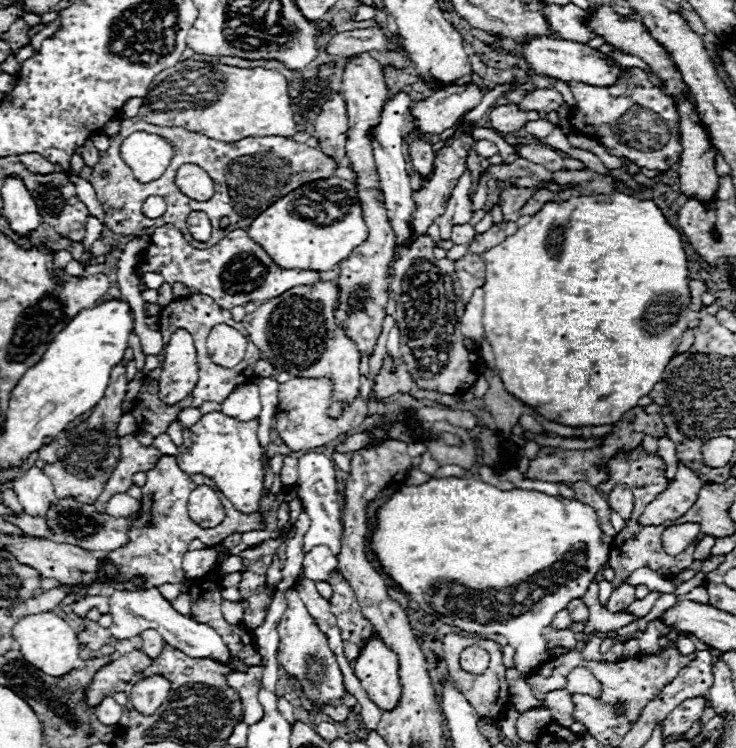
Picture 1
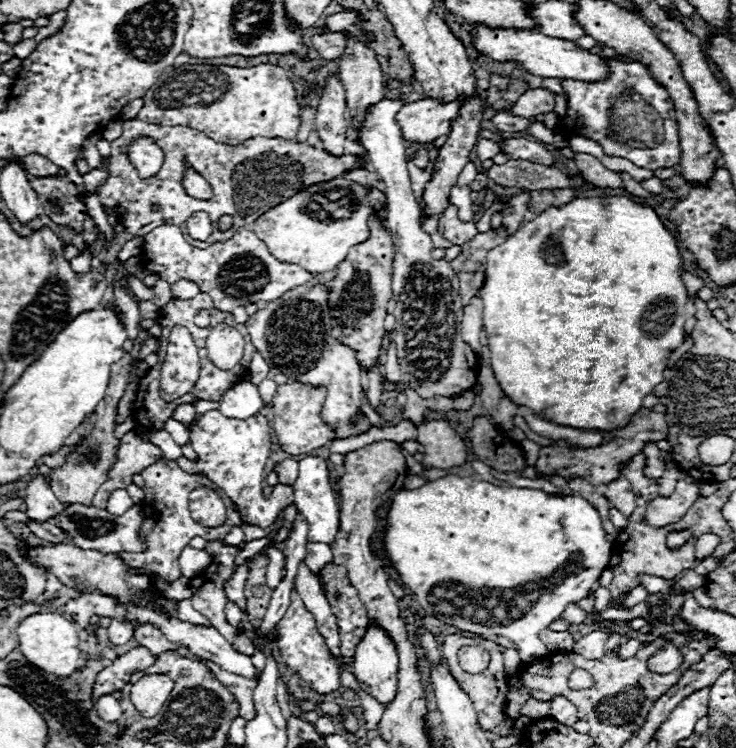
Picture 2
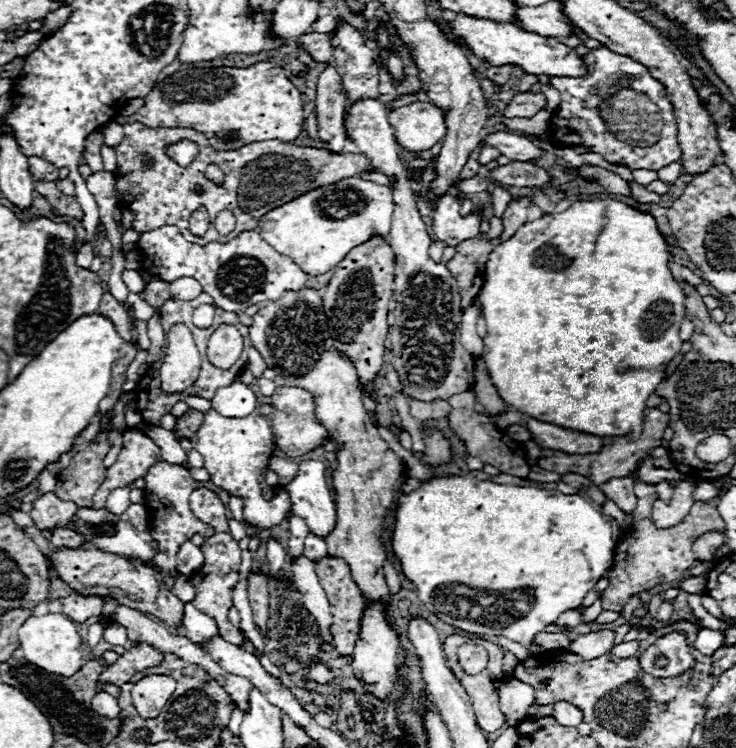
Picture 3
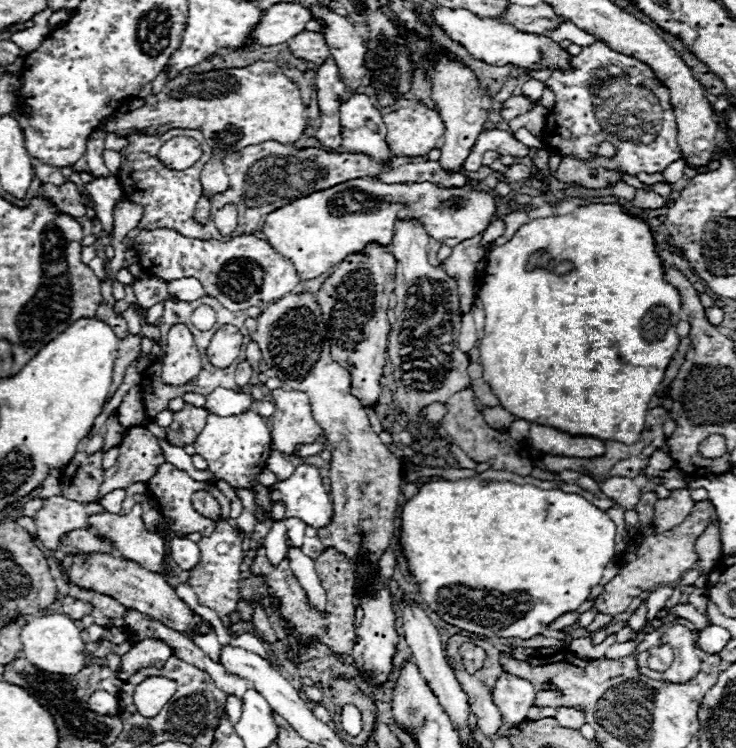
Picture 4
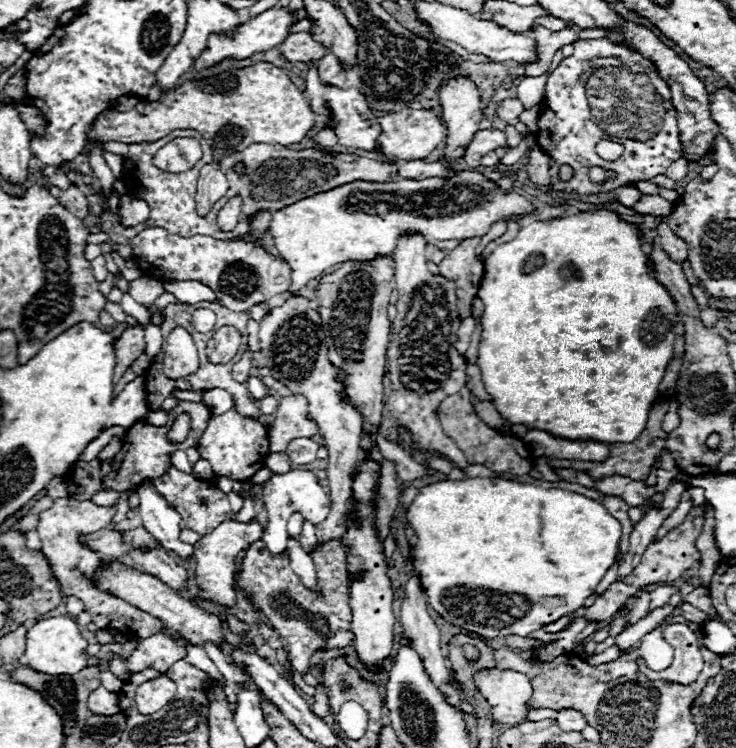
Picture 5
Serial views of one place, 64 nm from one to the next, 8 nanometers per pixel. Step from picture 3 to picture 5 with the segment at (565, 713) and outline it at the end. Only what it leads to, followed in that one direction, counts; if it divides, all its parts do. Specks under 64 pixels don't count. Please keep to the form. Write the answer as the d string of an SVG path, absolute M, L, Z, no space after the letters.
M562 710L562 712L558 712L556 722L558 722L558 726L562 730L570 730L570 732L582 732L584 726L586 726L586 720L578 710Z

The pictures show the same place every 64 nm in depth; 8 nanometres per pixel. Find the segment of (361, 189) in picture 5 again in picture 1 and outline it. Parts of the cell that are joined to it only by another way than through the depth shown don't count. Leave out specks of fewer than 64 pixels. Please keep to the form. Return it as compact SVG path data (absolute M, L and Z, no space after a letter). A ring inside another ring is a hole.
M332 176L308 182L274 202L274 206L264 210L248 226L248 234L282 268L326 272L368 238L368 228L362 216L356 184ZM458 224L458 226L452 228L450 240L452 240L454 244L468 244L468 242L474 240L474 236L476 236L474 226L470 226L470 224Z

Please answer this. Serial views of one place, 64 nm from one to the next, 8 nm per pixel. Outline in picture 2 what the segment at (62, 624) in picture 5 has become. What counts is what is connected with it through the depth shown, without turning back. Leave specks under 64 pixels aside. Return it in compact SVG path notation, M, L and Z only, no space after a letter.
M58 612L32 614L20 622L20 626L16 628L16 634L18 634L18 644L20 644L18 650L34 666L38 666L54 676L70 676L70 674L74 674L74 670L78 670L78 666L80 666L78 662L80 662L80 654L82 654L78 648L78 642L80 642L78 630L62 614L58 614Z

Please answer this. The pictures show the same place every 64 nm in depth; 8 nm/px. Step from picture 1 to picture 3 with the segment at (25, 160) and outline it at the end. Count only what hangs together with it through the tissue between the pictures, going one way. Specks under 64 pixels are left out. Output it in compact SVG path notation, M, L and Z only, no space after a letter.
M30 156L28 158L28 164L30 164L30 174L36 178L36 180L58 180L58 168L46 160L40 160L36 156Z

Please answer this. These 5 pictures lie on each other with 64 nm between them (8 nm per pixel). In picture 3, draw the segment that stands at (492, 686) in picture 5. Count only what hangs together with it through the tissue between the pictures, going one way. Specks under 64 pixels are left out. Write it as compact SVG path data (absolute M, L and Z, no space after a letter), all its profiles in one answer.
M506 678L498 688L498 704L506 716L508 726L516 726L526 718L526 710L534 704L534 688L516 678Z

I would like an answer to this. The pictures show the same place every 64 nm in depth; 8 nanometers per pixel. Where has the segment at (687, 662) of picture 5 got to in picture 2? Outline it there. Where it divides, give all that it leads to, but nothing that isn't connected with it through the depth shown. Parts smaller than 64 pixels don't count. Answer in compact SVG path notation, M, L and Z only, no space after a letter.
M664 642L662 650L652 654L648 660L648 670L658 672L658 674L668 674L672 670L676 670L680 664L684 662L684 656L680 652L680 648L674 642Z

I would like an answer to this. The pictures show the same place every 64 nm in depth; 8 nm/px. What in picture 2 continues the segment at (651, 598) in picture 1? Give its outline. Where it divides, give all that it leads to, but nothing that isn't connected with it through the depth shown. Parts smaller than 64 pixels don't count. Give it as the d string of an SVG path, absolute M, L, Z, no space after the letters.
M642 602L630 610L624 610L624 608L607 608L600 612L599 616L602 620L632 620L632 618L638 618L638 616L646 616L648 614L648 606Z

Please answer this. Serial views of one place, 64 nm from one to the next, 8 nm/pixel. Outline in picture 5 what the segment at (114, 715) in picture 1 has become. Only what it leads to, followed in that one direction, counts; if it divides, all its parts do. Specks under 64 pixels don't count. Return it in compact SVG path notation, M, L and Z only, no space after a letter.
M96 688L88 696L88 708L92 714L102 714L102 716L114 716L120 712L120 702L118 694L106 690L106 688Z

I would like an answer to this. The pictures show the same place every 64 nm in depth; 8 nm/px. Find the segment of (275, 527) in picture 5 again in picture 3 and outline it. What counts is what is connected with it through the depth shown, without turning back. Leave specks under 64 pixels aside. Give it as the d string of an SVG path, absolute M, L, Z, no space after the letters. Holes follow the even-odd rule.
M304 460L298 464L298 474L290 484L284 484L290 494L290 512L306 520L308 528L324 538L336 524L336 504L326 484L324 464L316 460ZM270 538L266 542L266 560L268 560L268 570L274 578L278 578L278 572L284 568L286 564L286 548L276 540Z

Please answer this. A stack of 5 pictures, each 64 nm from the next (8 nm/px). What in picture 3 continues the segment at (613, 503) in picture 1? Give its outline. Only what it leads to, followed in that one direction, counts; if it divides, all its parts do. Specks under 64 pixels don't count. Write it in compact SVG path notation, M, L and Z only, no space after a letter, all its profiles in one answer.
M610 478L600 486L600 490L606 494L608 500L616 502L618 508L626 514L630 514L636 508L636 496L634 496L634 478Z

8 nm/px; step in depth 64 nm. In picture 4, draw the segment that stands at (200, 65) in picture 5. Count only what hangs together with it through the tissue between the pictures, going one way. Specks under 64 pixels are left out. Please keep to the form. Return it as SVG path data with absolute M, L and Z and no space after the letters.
M298 2L274 4L264 12L258 26L254 26L250 44L252 46L276 46L304 30L304 24L312 20L308 8Z

